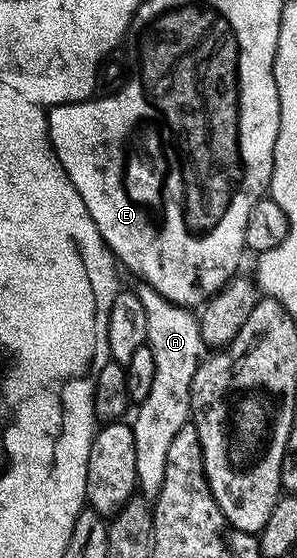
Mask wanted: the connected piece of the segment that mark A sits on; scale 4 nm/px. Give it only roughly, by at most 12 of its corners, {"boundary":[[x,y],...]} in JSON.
{"boundary":[[145,284],[149,399],[134,410],[137,489],[153,499],[189,423],[198,316]]}

